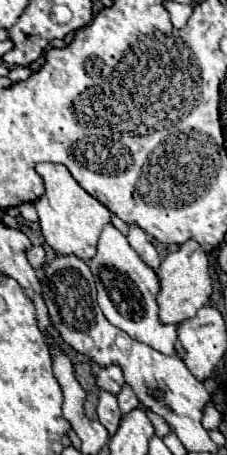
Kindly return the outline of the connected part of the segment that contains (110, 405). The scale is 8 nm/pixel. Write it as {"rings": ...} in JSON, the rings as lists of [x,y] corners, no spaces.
{"rings":[[[102,390],[100,392],[100,398],[98,398],[98,406],[96,406],[96,412],[98,412],[98,420],[100,424],[110,432],[110,436],[116,432],[118,424],[120,424],[120,418],[122,418],[122,412],[118,408],[118,400],[114,394]]]}

